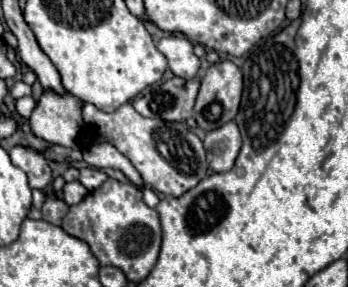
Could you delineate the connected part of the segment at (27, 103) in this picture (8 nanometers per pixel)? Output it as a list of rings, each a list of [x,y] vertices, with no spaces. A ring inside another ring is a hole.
[[[20,98],[20,100],[16,100],[16,110],[24,118],[30,118],[34,106],[36,106],[36,100],[34,98]]]

